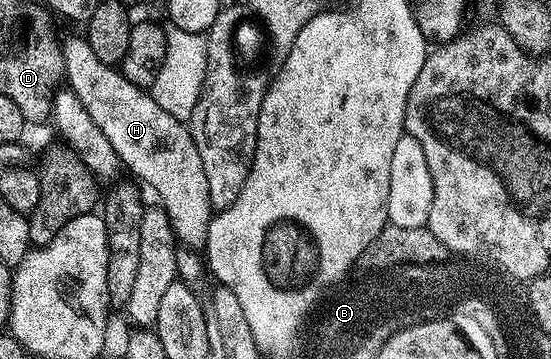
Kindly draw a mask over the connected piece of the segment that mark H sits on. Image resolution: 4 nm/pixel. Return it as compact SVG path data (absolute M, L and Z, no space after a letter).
M85 37L70 38L61 43L62 59L64 60L64 82L72 93L84 104L84 109L92 120L104 132L108 144L116 148L116 156L123 167L126 166L146 186L154 189L159 198L161 209L170 217L170 224L175 237L192 248L206 245L208 224L212 217L212 207L208 196L208 176L204 176L204 163L200 160L200 152L196 152L196 144L190 135L190 127L183 119L168 116L160 104L143 87L132 84L122 74L121 69L104 64L96 57L96 52L86 43Z

